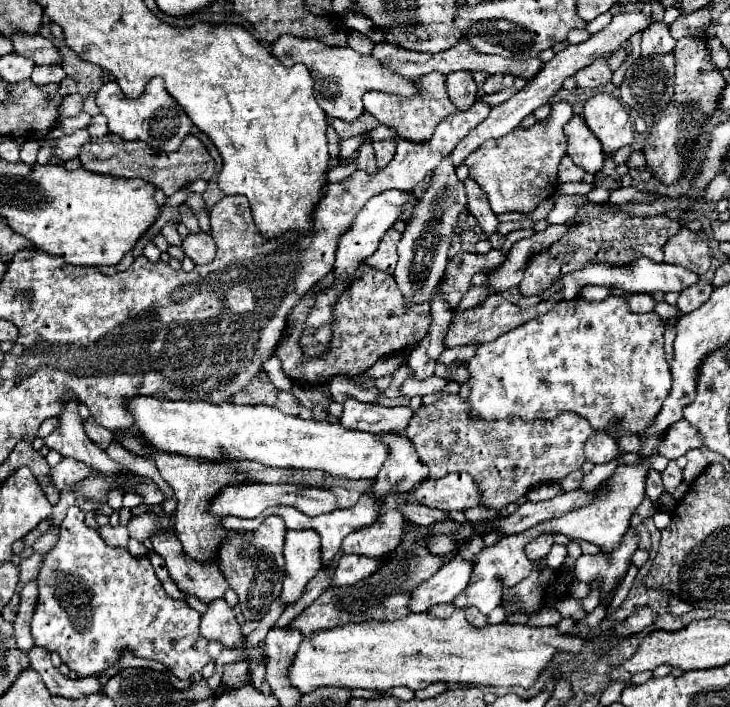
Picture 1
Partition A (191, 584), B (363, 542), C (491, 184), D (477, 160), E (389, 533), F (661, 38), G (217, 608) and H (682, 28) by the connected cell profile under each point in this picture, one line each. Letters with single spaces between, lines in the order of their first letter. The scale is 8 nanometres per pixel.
A
B E
C D
F
G
H

